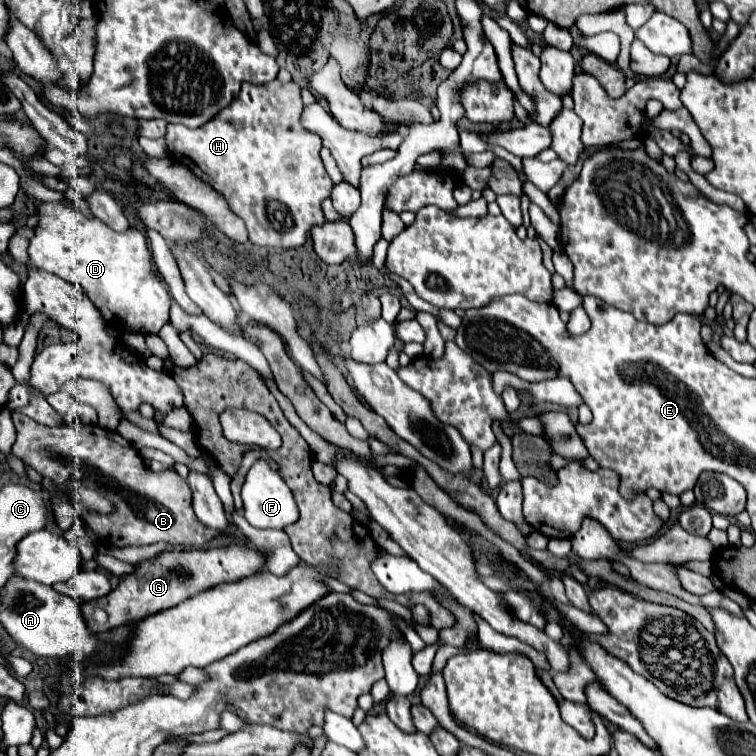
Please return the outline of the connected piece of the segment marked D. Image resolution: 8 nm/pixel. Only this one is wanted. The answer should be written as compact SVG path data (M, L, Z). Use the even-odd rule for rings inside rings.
M43 202L37 206L35 214L39 220L27 242L27 254L35 268L47 270L81 288L81 292L93 302L111 328L135 334L157 334L169 322L169 290L167 284L157 276L147 238L141 230L127 228L127 232L115 232L99 218L83 216L73 208L71 202Z

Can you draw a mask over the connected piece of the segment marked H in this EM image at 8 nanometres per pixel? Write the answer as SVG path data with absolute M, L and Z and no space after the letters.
M279 80L267 84L245 82L239 98L201 128L191 130L183 124L169 124L167 128L165 140L171 158L187 166L199 180L225 198L231 212L245 222L251 244L265 248L299 248L305 244L311 226L325 222L321 202L331 194L333 184L319 158L321 138L303 130L299 122L301 110L303 102L297 84L283 84Z

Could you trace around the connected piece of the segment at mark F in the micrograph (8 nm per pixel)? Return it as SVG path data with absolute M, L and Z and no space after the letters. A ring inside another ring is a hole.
M263 460L253 464L253 468L249 470L245 484L243 484L243 508L245 508L245 518L253 528L275 528L275 530L283 530L285 526L293 524L299 518L299 510L297 504L293 500L293 494L289 490L289 486L283 482L283 478L279 476L279 472L271 470L271 466Z

